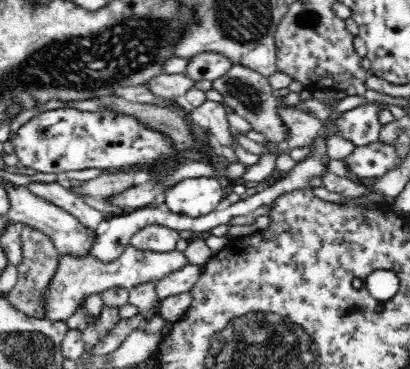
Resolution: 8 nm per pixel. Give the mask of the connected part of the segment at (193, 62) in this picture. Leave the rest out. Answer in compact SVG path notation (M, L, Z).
M200 52L188 59L184 68L184 75L188 75L194 82L198 80L211 80L222 77L226 70L230 70L233 62L224 55L216 52Z

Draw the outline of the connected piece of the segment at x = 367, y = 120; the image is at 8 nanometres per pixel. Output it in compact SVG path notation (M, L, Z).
M366 104L339 113L334 125L337 134L357 146L368 146L379 140L379 132L383 127L378 121L379 104Z

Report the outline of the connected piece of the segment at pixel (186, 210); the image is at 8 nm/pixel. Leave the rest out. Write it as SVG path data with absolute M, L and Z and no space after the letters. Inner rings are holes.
M214 177L185 178L165 194L164 208L184 216L204 216L224 198L224 189Z

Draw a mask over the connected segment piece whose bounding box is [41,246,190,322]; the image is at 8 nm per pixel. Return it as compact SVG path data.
M125 247L124 252L112 260L112 262L102 262L92 254L82 254L82 256L72 256L62 254L58 256L58 268L48 282L46 292L42 294L41 305L44 318L52 321L66 321L77 312L81 303L85 302L87 296L104 292L110 288L131 289L139 284L153 282L160 284L165 276L176 272L189 265L184 251L172 252L152 252L141 251L136 247Z

